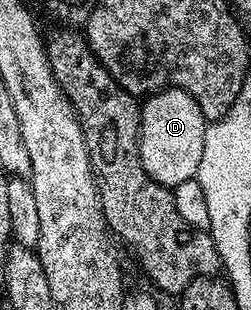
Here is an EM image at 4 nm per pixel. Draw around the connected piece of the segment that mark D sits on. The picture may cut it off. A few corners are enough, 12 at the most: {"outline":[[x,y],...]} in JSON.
{"outline":[[145,96],[138,152],[162,187],[195,178],[208,120],[196,97]]}

